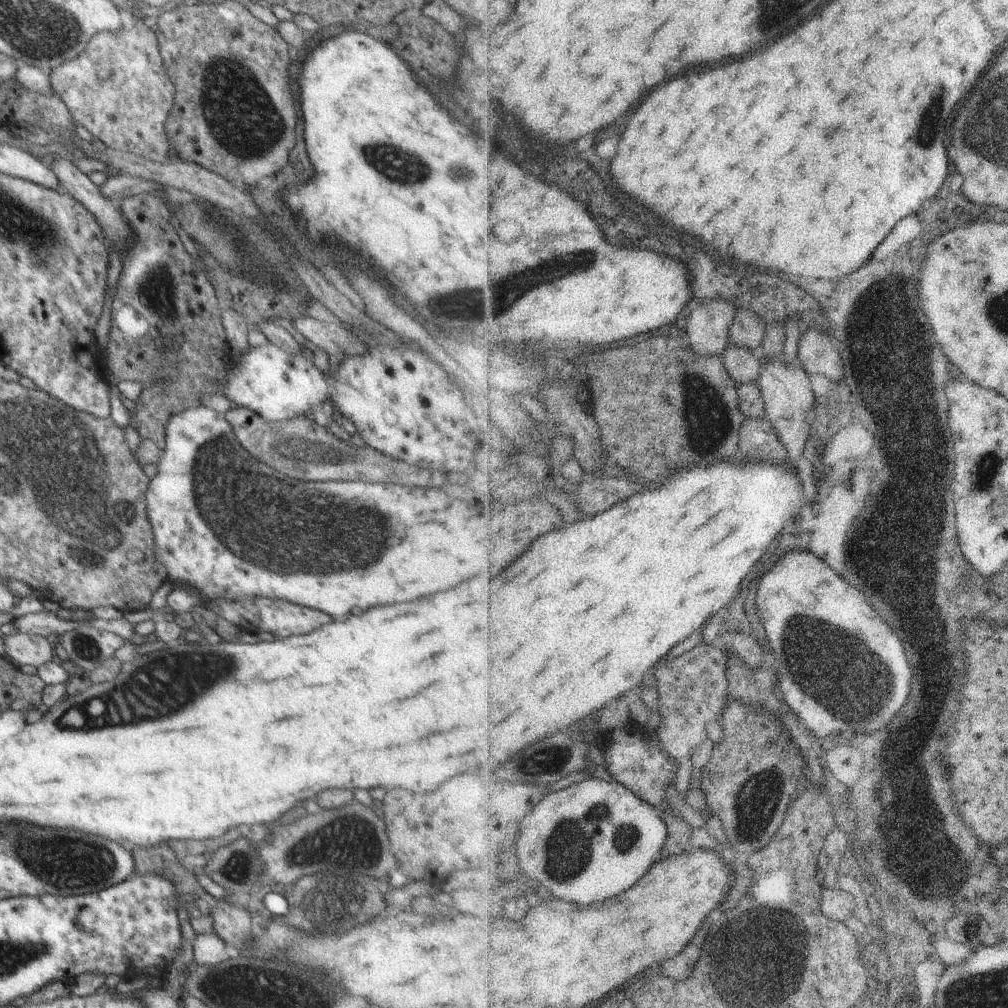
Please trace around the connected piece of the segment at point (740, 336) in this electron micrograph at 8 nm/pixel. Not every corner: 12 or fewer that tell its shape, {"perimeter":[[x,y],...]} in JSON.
{"perimeter":[[740,312],[730,344],[758,352],[766,340],[764,319]]}

